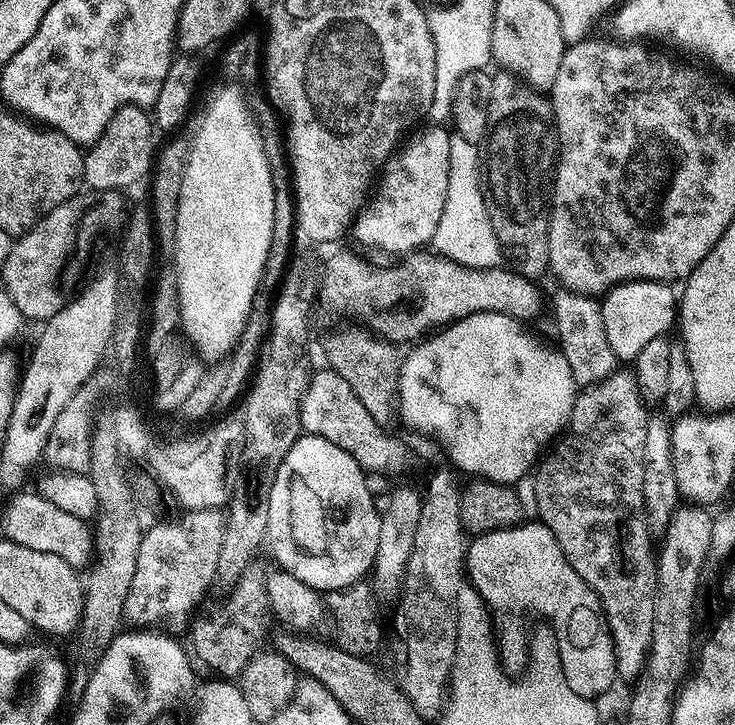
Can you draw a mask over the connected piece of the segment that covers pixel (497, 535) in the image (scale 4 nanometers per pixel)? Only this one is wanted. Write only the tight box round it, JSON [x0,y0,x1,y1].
[465,522,617,700]

